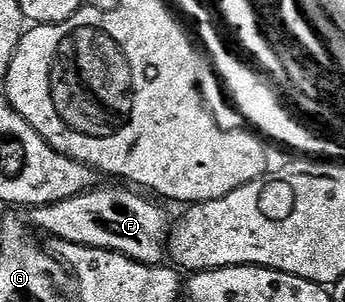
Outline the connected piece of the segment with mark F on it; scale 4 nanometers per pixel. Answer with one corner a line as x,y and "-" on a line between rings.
96,186
89,192
65,198
61,202
40,204
39,207
30,209
30,223
36,229
39,227
41,231
48,232
48,237
56,240
113,250
142,264
160,263
165,256
169,219
167,220
166,214
154,204
154,199
130,187
119,187
123,188

